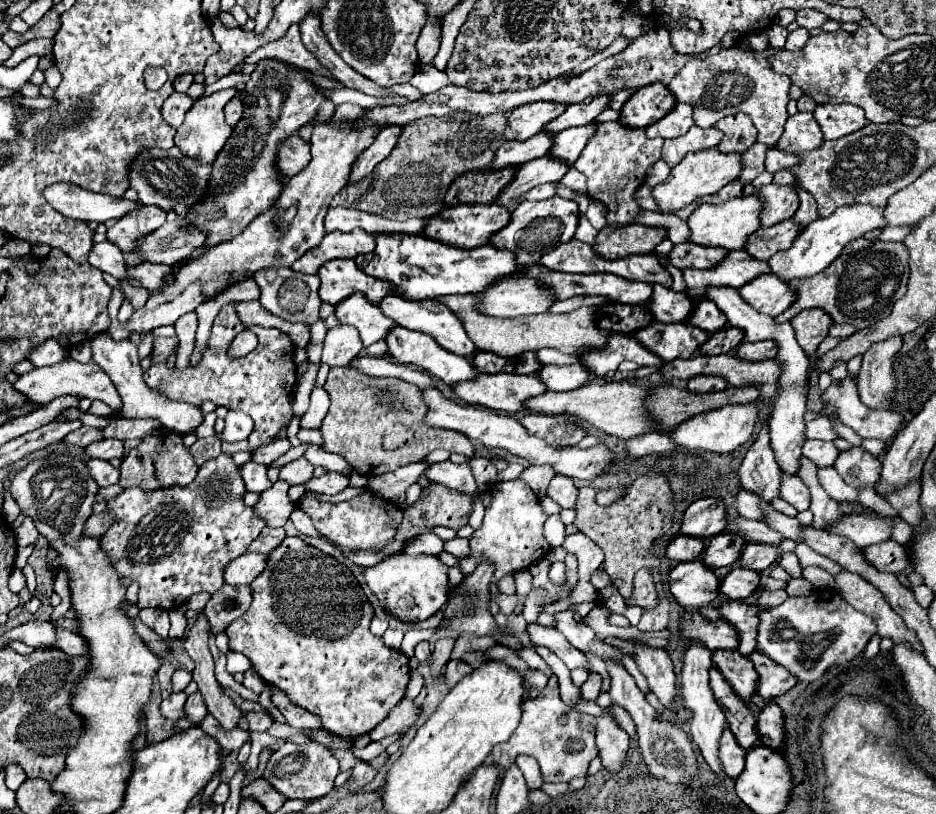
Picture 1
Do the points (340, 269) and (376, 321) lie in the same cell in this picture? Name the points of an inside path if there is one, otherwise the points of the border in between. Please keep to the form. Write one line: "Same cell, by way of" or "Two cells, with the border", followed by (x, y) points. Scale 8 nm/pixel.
Two cells, with the border (336, 307), (344, 298), (357, 293), (362, 293), (370, 302), (373, 302), (373, 305), (378, 305)

